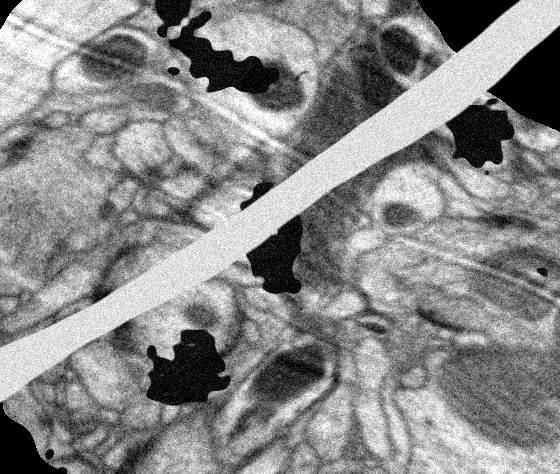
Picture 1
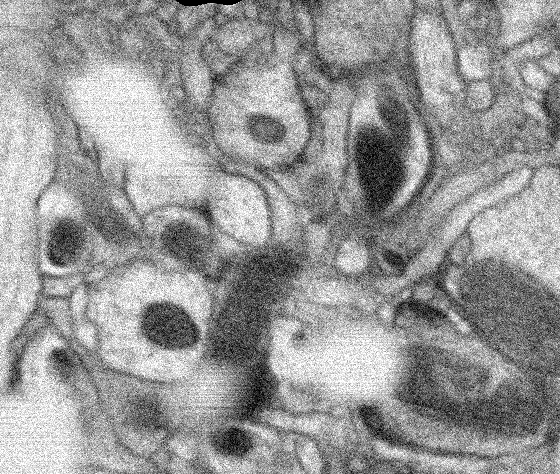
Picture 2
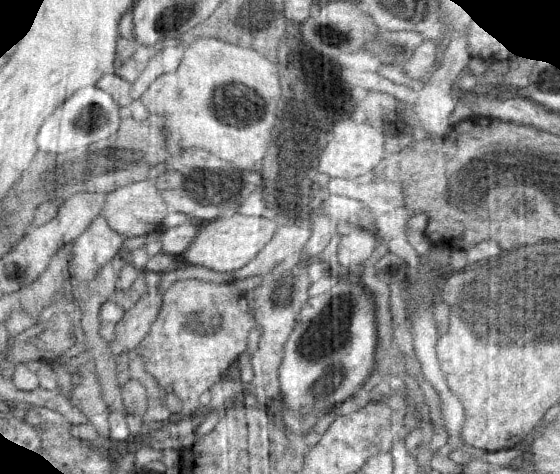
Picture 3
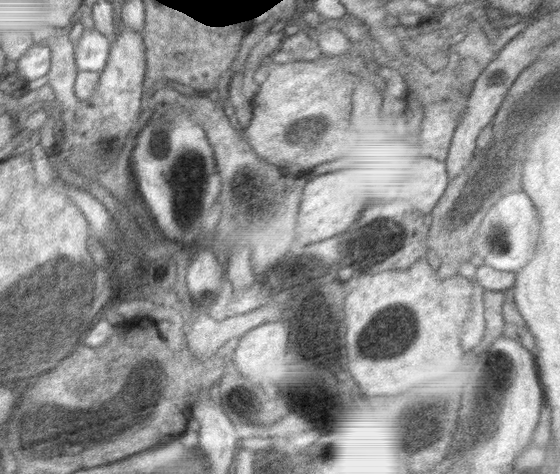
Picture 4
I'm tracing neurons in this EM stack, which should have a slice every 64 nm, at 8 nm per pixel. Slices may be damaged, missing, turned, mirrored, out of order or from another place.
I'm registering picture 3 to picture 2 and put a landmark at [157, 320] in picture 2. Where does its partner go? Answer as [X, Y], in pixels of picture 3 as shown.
[224, 106]

